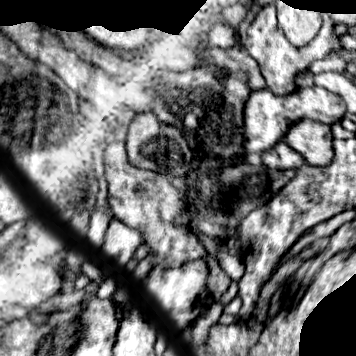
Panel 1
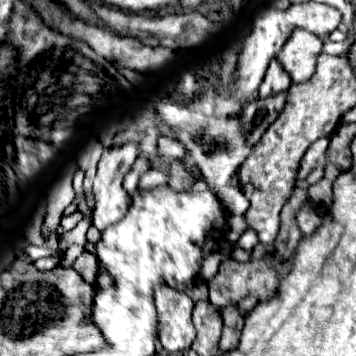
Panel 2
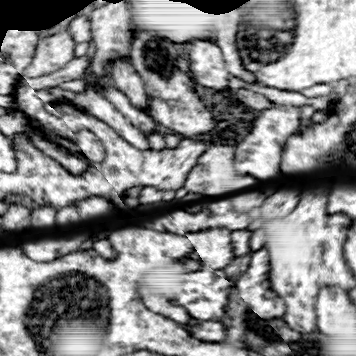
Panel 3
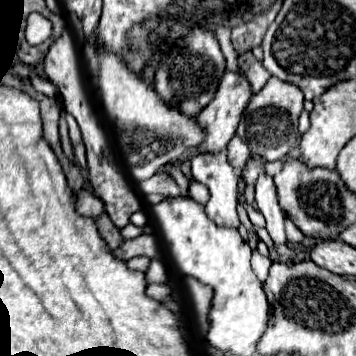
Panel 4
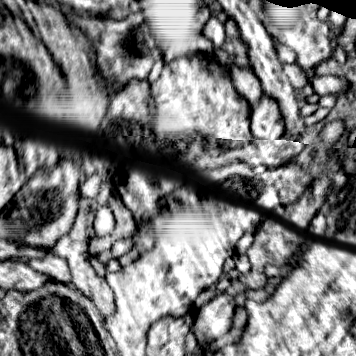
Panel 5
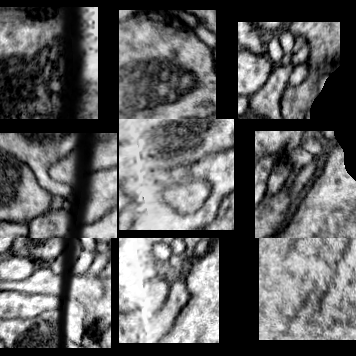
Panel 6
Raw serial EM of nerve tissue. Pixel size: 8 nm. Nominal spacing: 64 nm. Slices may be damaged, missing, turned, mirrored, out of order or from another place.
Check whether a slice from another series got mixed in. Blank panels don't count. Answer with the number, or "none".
3

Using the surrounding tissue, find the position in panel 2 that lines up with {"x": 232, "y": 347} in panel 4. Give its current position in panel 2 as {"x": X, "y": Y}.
{"x": 142, "y": 346}

